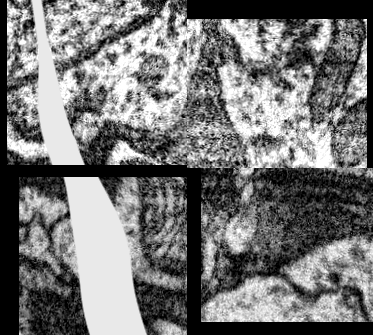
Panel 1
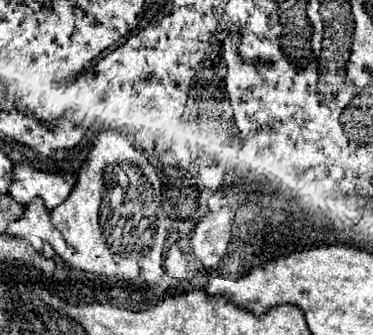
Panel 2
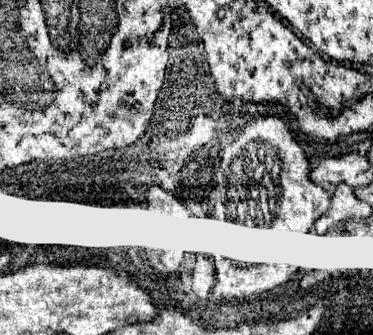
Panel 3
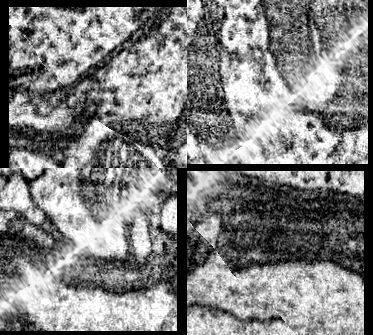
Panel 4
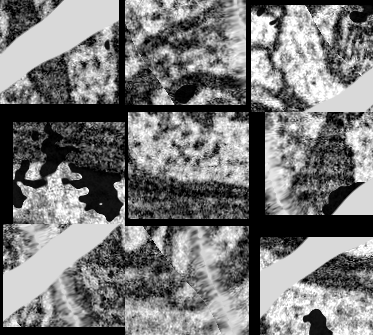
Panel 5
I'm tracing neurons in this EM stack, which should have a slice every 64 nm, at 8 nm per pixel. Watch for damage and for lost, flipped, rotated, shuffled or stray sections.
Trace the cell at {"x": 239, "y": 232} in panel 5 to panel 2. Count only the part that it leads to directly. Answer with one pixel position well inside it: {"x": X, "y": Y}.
{"x": 210, "y": 239}

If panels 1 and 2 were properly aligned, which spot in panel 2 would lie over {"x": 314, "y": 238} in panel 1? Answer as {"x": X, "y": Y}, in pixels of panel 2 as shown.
{"x": 288, "y": 254}

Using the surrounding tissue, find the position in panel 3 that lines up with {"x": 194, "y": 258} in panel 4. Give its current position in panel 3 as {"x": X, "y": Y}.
{"x": 151, "y": 276}

